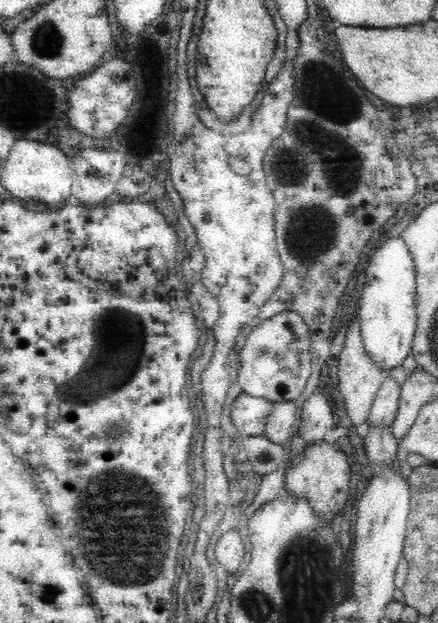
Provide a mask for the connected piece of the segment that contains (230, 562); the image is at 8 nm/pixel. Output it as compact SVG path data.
M231 529L217 537L215 546L216 566L223 567L228 574L240 572L244 557L244 544L238 529Z

